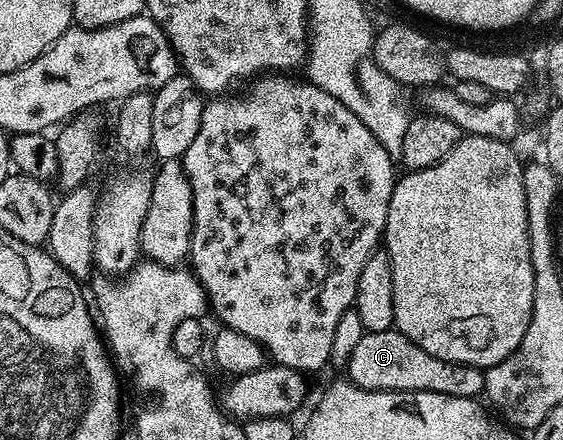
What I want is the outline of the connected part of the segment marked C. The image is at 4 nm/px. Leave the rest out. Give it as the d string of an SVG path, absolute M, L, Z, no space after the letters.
M394 329L365 331L348 358L345 375L354 386L366 391L432 391L466 399L483 395L483 371L480 368L453 361L441 361L441 357L425 353L425 349L413 345L409 337Z

